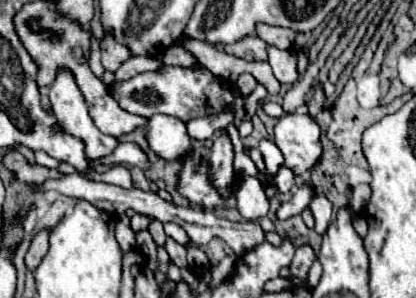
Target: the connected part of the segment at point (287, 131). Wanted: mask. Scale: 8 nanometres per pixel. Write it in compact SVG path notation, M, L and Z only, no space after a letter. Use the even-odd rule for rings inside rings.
M307 113L283 115L279 119L279 123L275 125L275 137L273 137L273 141L277 143L277 147L285 155L285 167L289 167L297 177L299 175L305 175L319 161L319 157L321 157L321 141L319 141L319 135L321 135L319 125Z

